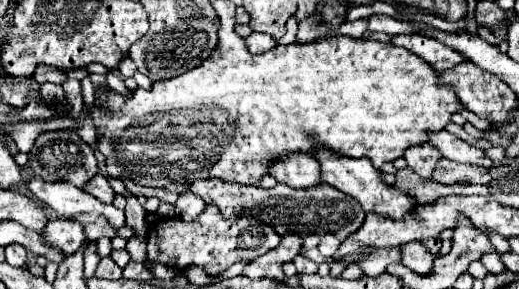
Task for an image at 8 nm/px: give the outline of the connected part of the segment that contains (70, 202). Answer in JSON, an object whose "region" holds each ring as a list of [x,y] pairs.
{"region":[[[29,177],[25,181],[25,187],[33,193],[33,197],[37,197],[41,203],[51,207],[61,217],[73,217],[79,213],[97,211],[105,215],[109,223],[115,227],[123,227],[125,223],[121,209],[101,203],[99,199],[87,195],[83,189],[77,189],[71,183],[49,183],[43,181],[41,177]]]}

